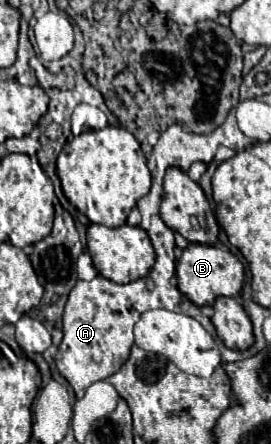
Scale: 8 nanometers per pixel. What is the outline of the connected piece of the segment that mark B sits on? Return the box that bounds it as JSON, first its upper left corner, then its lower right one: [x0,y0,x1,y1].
[175,243,245,307]

